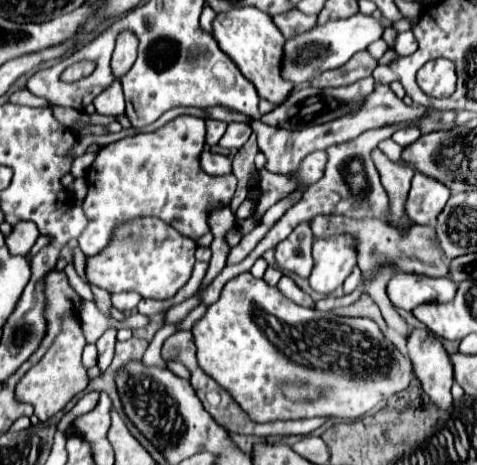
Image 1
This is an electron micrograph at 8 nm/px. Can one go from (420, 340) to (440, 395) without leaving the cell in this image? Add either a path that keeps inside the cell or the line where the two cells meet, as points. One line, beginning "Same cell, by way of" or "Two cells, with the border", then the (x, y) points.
Same cell, by way of (417, 353), (438, 375)

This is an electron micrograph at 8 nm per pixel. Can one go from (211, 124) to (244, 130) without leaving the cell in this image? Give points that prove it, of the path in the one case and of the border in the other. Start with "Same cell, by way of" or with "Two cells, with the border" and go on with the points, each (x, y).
Two cells, with the border (218, 144), (218, 141), (220, 141), (220, 139), (224, 136), (224, 133), (226, 132), (227, 124)

